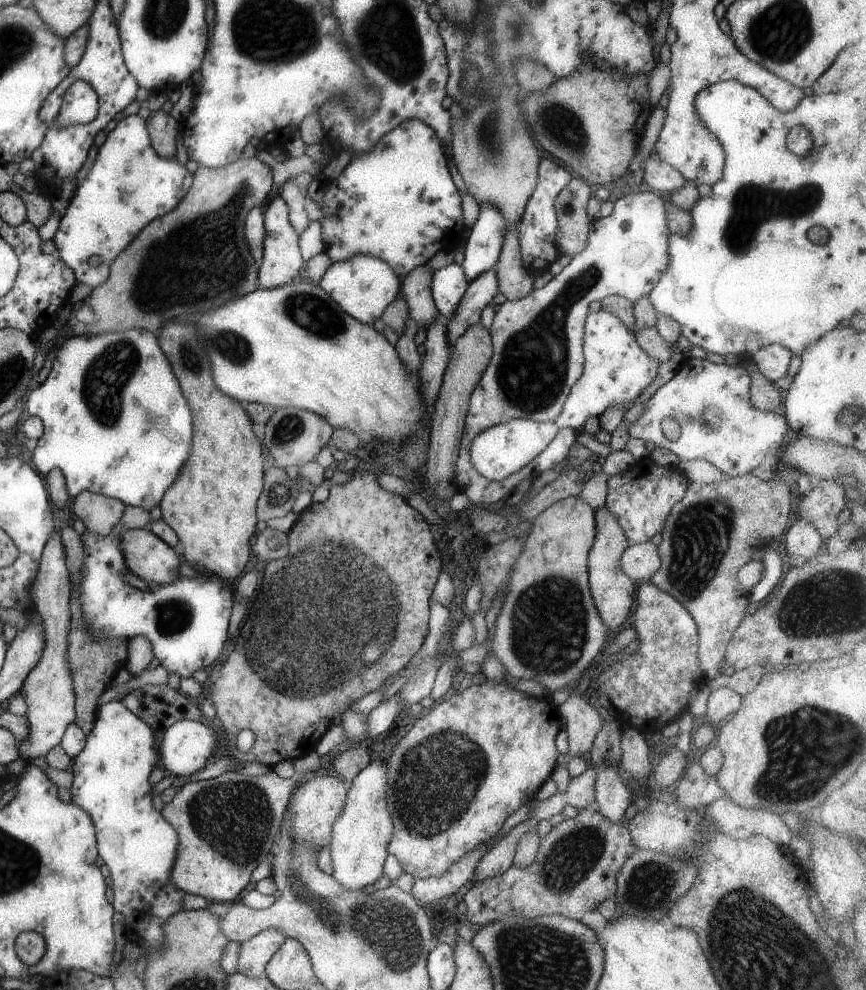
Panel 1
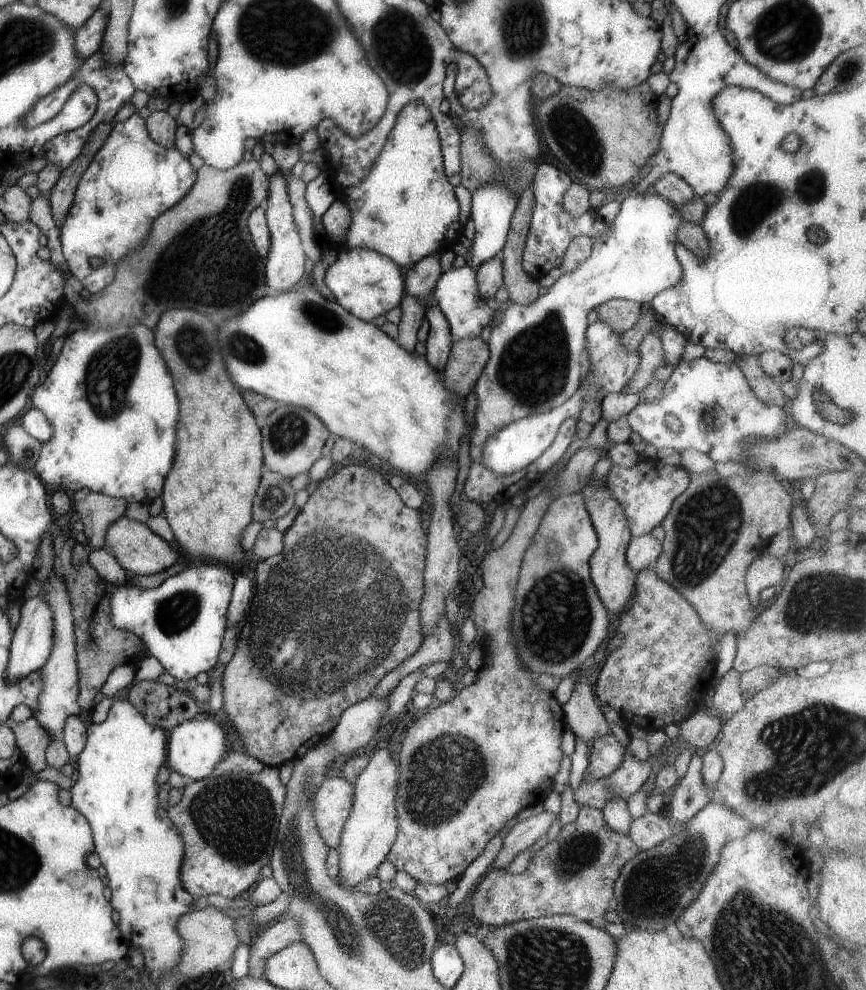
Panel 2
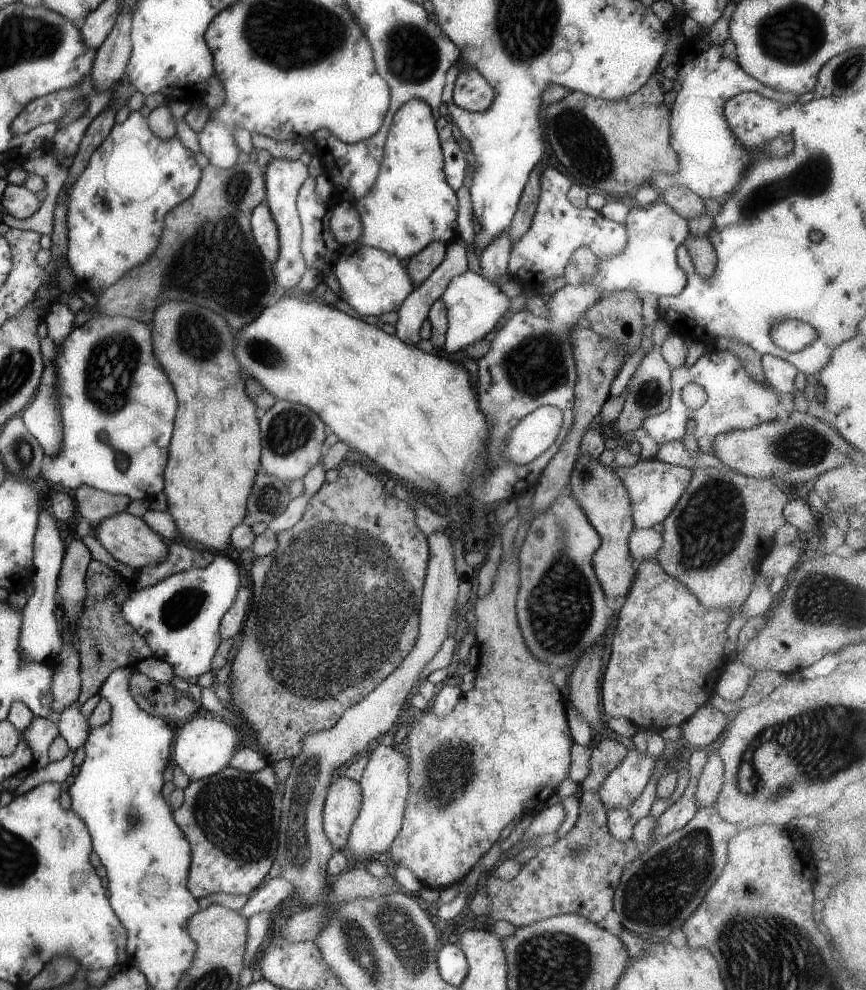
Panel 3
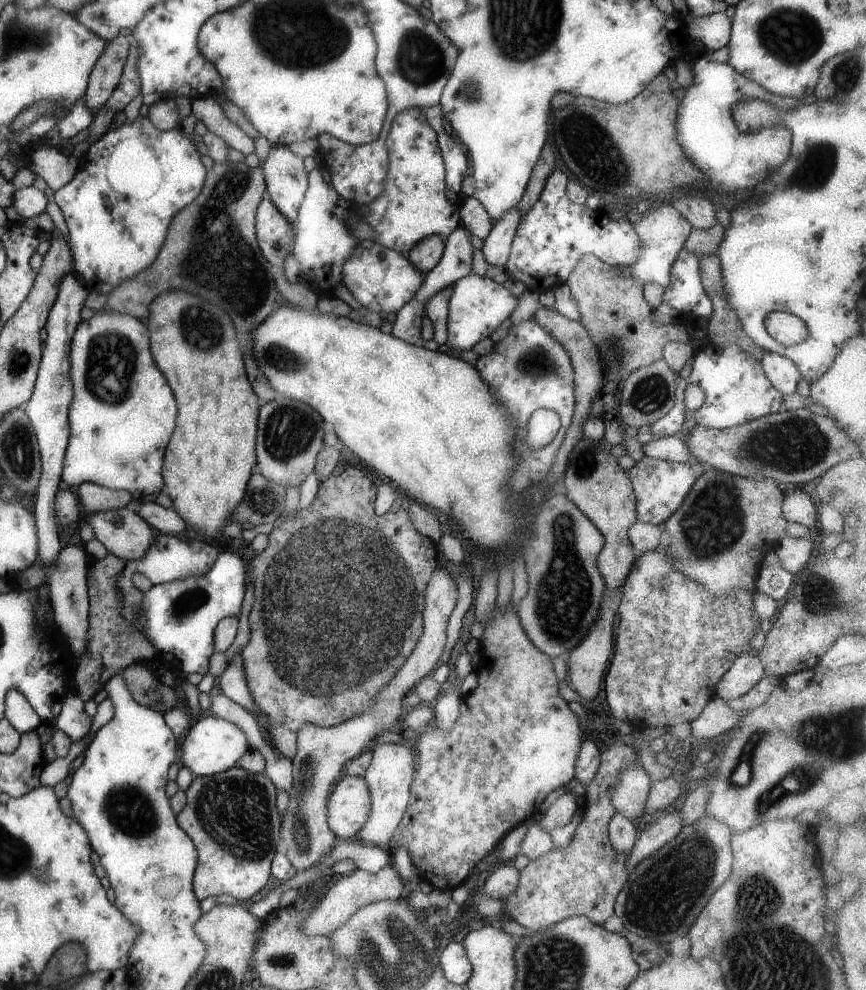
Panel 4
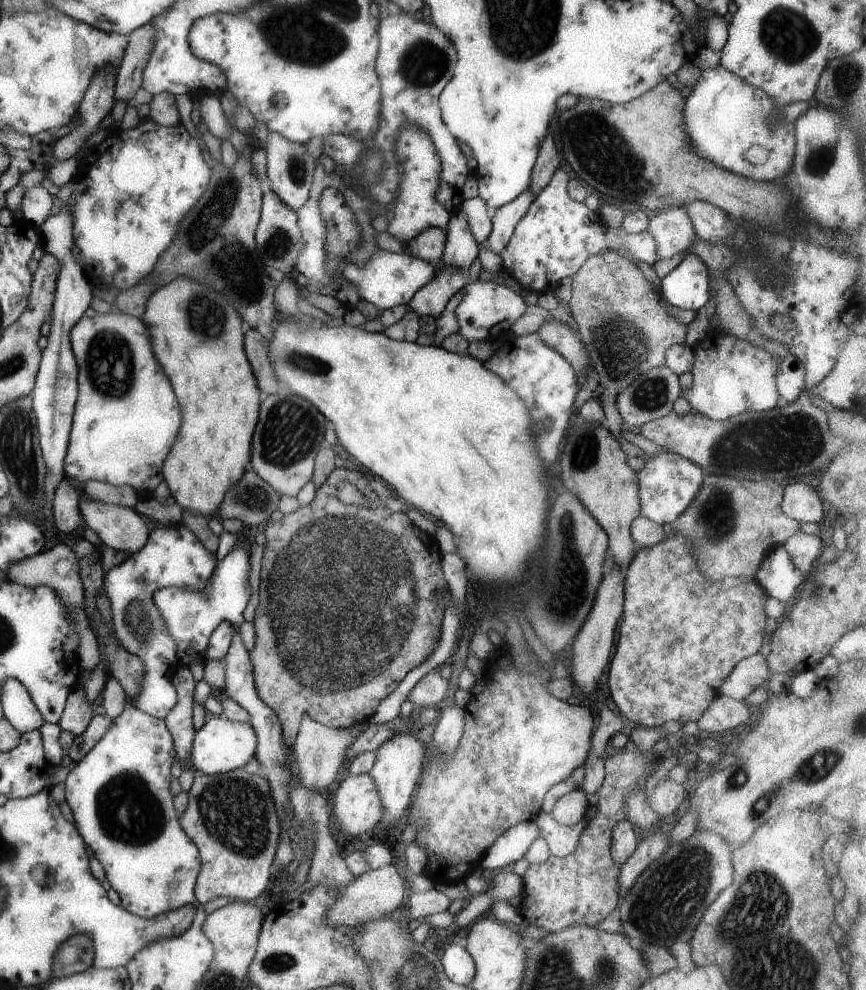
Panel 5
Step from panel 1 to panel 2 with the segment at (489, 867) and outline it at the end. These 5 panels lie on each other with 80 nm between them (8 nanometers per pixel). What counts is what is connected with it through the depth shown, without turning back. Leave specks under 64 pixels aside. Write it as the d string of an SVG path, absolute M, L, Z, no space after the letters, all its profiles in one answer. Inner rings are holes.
M543 810L535 816L515 823L502 838L502 846L490 865L494 869L503 869L519 852L530 847L541 834L544 834L555 819L556 814Z

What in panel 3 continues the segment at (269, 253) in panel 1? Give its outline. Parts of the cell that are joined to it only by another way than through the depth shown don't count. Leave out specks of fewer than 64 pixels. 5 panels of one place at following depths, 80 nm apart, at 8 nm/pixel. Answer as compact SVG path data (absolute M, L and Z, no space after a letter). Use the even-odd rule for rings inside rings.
M272 158L264 166L265 198L269 212L278 228L279 250L276 261L272 264L273 278L276 288L280 292L290 292L296 288L296 284L301 280L301 275L305 270L306 264L301 254L299 243L302 233L300 218L296 209L296 198L301 184L307 180L307 167L299 159L287 160Z

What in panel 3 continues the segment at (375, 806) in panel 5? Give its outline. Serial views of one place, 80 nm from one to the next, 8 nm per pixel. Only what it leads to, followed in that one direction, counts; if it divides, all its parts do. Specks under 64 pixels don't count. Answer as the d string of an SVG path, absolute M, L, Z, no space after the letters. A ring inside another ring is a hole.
M344 776L328 786L322 808L322 827L333 849L345 848L360 802L358 782Z

